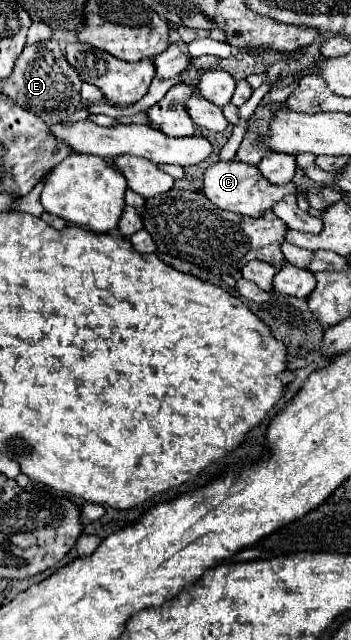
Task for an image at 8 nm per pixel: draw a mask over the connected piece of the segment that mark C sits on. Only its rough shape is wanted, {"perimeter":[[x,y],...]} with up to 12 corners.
{"perimeter":[[216,162],[204,194],[220,210],[260,218],[296,184],[266,182],[256,166]]}

